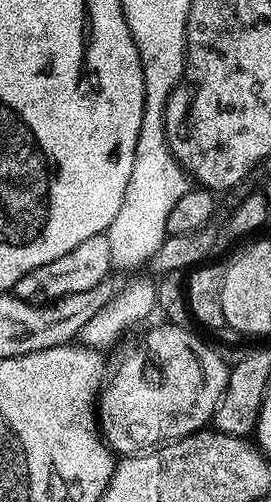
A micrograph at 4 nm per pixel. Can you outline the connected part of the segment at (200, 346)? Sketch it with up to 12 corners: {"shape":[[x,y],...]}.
{"shape":[[183,326],[108,374],[99,429],[136,455],[212,422],[230,366]]}

